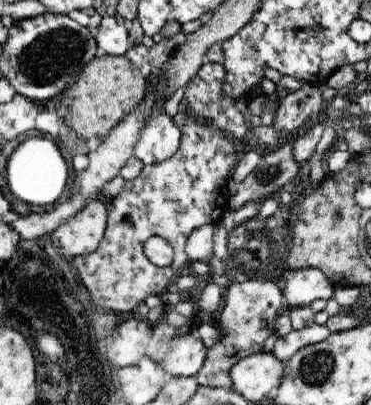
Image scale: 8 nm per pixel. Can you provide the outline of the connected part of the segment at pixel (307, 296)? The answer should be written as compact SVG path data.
M314 267L285 269L279 279L285 283L281 291L285 301L295 307L309 306L315 299L327 300L333 297L336 290L329 278Z

